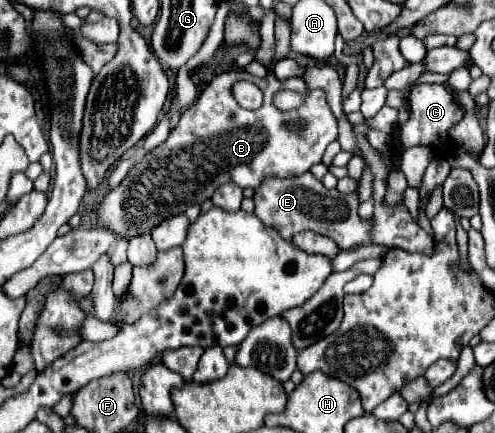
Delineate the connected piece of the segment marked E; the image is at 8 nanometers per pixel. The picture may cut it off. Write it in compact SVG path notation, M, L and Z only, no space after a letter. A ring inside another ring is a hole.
M305 172L295 178L267 178L253 196L255 216L265 224L275 228L285 240L291 240L301 230L313 230L317 234L325 234L333 238L343 250L351 250L355 246L367 244L371 238L371 222L359 216L359 190L347 196L339 194L339 190L327 190L311 172Z

